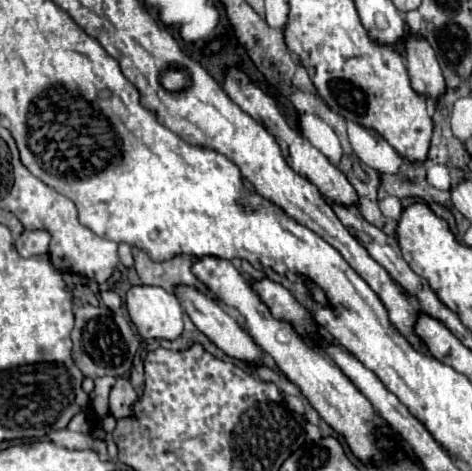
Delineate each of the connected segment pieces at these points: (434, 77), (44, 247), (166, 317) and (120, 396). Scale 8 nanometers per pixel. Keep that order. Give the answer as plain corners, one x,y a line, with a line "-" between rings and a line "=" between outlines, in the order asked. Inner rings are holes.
408,33
404,37
404,59
412,87
426,97
438,99
444,93
444,77
428,39
=
24,231
16,239
16,251
20,257
34,257
34,255
44,255
48,253
50,245
50,235
46,231
=
134,285
126,293
132,323
144,339
178,339
182,333
182,307
174,293
162,287
=
116,379
110,391
110,413
120,419
130,415
130,405
136,401
136,391
128,379

